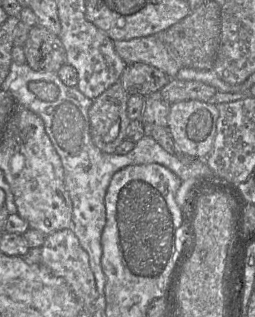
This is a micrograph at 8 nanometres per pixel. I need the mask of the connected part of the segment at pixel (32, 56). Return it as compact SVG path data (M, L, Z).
M31 27L23 45L26 63L37 72L57 72L66 64L66 53L58 36L46 28Z

